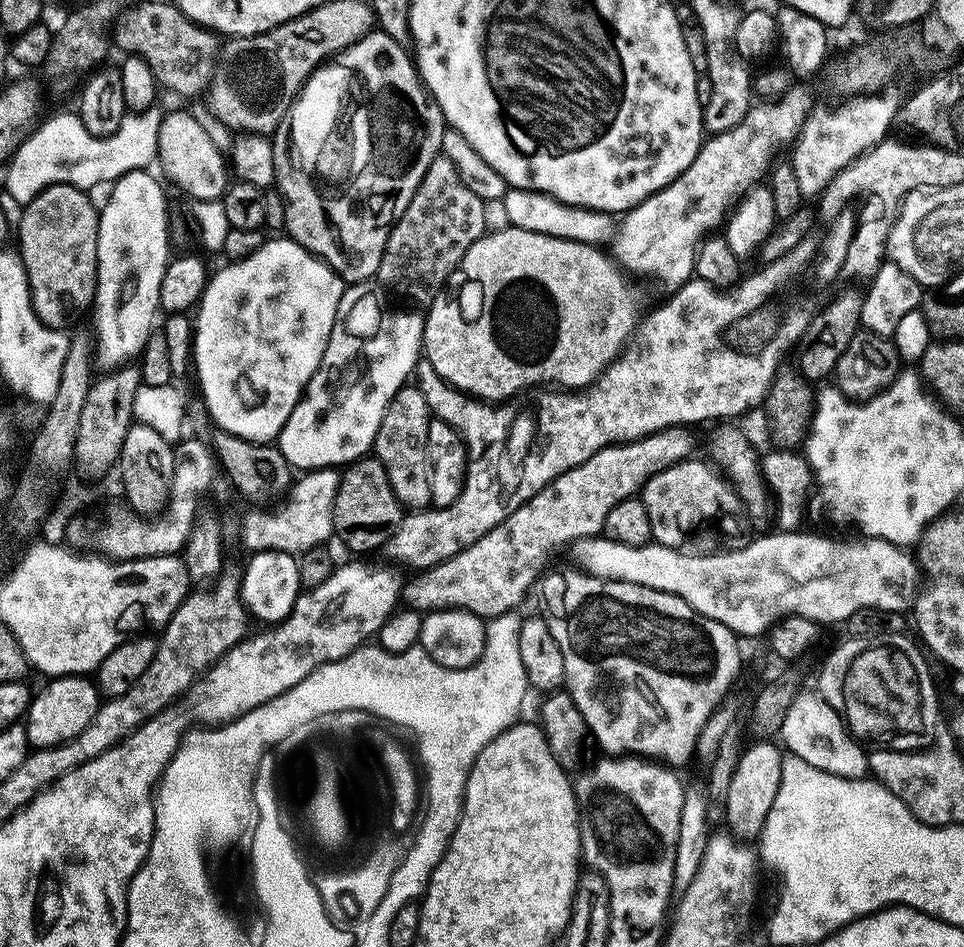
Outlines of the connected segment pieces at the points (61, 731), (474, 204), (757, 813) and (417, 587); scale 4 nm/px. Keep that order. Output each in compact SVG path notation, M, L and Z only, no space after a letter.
M83 675L58 676L49 679L47 683L41 692L37 691L33 695L32 705L28 707L26 740L33 749L53 748L56 744L65 744L78 734L82 734L82 730L86 730L86 726L94 718L102 703L95 683Z
M443 154L436 156L434 162L430 162L426 174L422 174L422 182L418 190L414 190L410 206L406 206L406 210L392 224L392 233L388 236L386 250L380 263L379 283L385 289L393 288L400 296L409 296L412 300L431 301L443 289L440 287L443 286L444 280L453 279L466 250L470 250L472 243L485 235L485 232L484 201L478 198L478 194L474 194L474 190L470 190L470 186L466 186L466 182L462 182L450 158Z
M756 744L753 748L748 746L741 751L726 798L727 831L740 842L752 842L759 837L766 814L770 814L770 806L774 806L774 794L778 794L784 761L781 749L777 748L772 744Z
M684 426L665 428L663 432L655 432L641 440L631 440L629 444L614 444L610 448L598 450L594 458L582 462L582 466L566 470L566 474L554 478L554 482L538 490L538 494L534 494L534 498L518 506L518 510L514 510L510 518L498 522L498 526L494 526L490 534L482 534L482 538L478 538L474 546L466 546L466 550L454 554L454 558L436 564L433 568L425 568L409 575L412 577L409 580L405 579L402 584L403 607L421 614L441 612L443 608L461 608L462 611L481 617L485 621L519 609L524 595L531 588L533 591L534 585L541 579L548 552L554 551L562 544L566 546L574 540L580 540L583 536L601 535L610 510L614 510L618 502L633 499L654 474L675 464L681 464L693 455L692 436L688 432L691 431Z

